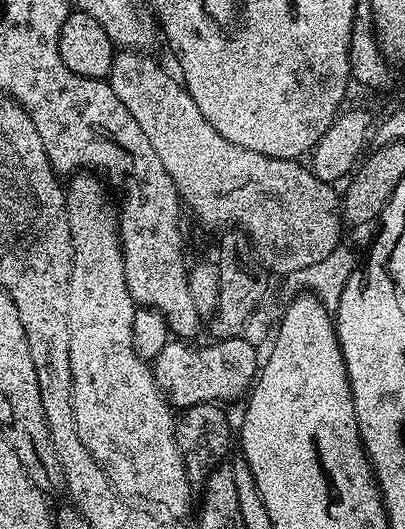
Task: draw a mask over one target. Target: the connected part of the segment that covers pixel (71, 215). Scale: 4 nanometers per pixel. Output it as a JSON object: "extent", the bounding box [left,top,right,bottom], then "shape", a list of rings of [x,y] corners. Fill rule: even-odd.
{"extent":[66,170,193,512],"shape":[[[84,170],[70,177],[71,185],[66,185],[67,194],[67,217],[71,227],[71,281],[69,282],[69,370],[73,374],[73,390],[71,391],[71,401],[73,402],[73,422],[75,423],[75,433],[77,438],[81,438],[81,446],[93,454],[93,458],[102,466],[107,473],[107,479],[111,482],[111,487],[124,498],[140,496],[143,500],[148,500],[151,504],[156,504],[159,508],[164,508],[167,512],[183,512],[187,508],[187,503],[191,500],[193,485],[187,479],[185,462],[181,458],[181,450],[177,446],[175,437],[176,413],[173,411],[167,399],[161,394],[161,390],[155,381],[155,374],[152,365],[141,359],[137,350],[133,350],[133,314],[136,310],[135,299],[129,294],[129,286],[125,286],[125,262],[123,261],[123,251],[119,245],[119,217],[116,205],[103,205],[103,184],[104,181],[98,175]]]}

